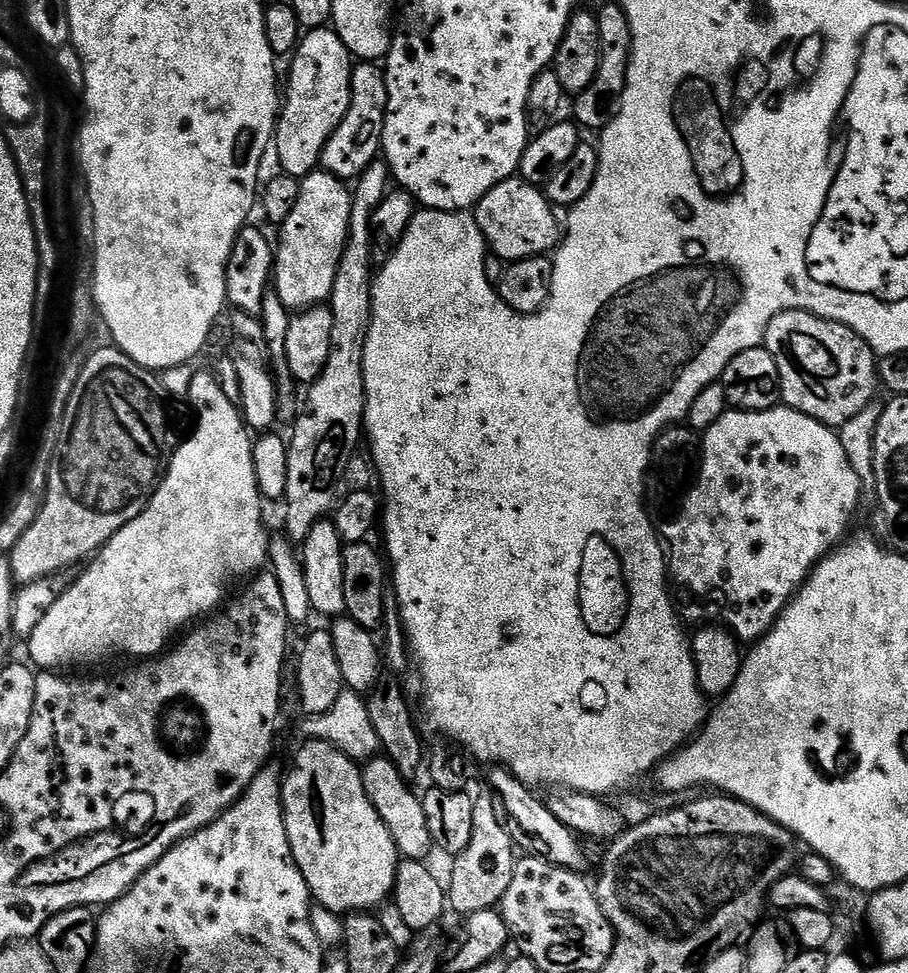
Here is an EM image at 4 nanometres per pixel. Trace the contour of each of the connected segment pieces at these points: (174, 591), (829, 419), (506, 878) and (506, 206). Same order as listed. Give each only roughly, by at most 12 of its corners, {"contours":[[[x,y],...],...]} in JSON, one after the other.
{"contours":[[[211,371],[144,512],[27,637],[155,658],[268,564],[253,433]],[[783,312],[764,331],[785,405],[833,430],[878,389],[850,326]],[[490,792],[454,864],[451,911],[499,905],[517,859]],[[504,180],[476,225],[505,262],[551,253],[557,209],[537,185]]]}

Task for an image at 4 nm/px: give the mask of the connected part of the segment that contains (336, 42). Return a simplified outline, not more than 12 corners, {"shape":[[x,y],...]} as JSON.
{"shape":[[325,26],[290,57],[274,152],[303,178],[352,97],[354,57]]}

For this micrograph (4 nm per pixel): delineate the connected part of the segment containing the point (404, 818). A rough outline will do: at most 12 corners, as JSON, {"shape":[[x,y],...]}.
{"shape":[[383,754],[362,768],[366,798],[397,853],[427,861],[423,799]]}

